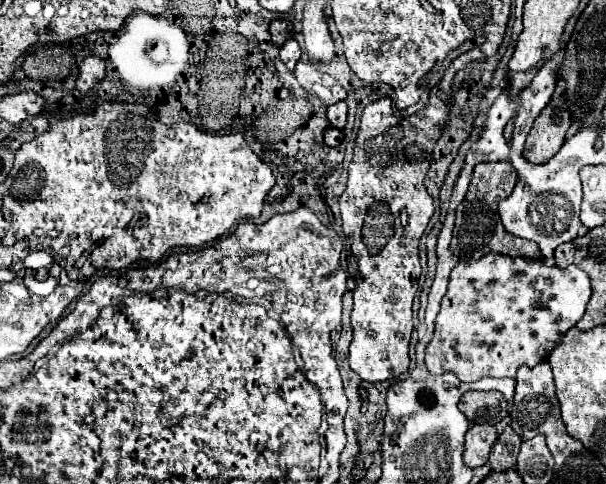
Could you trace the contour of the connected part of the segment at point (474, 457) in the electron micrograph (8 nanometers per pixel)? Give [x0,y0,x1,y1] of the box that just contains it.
[463,423,497,467]

